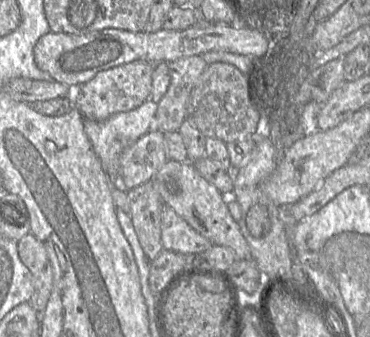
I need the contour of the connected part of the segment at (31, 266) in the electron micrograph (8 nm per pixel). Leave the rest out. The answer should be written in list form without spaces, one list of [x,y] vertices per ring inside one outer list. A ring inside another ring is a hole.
[[[31,233],[17,242],[21,261],[33,277],[34,290],[28,303],[39,314],[47,305],[53,286],[53,269],[44,245]]]

